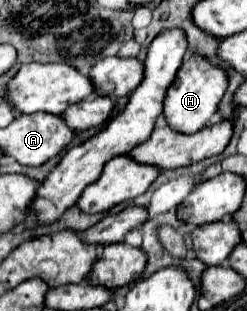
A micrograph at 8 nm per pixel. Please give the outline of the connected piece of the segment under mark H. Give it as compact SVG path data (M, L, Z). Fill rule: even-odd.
M190 56L190 60L186 60L180 66L172 86L166 92L166 100L164 100L166 124L180 134L198 132L206 124L206 120L218 110L218 102L224 96L226 86L228 86L228 78L224 70L210 66L206 60L200 60L200 56Z

